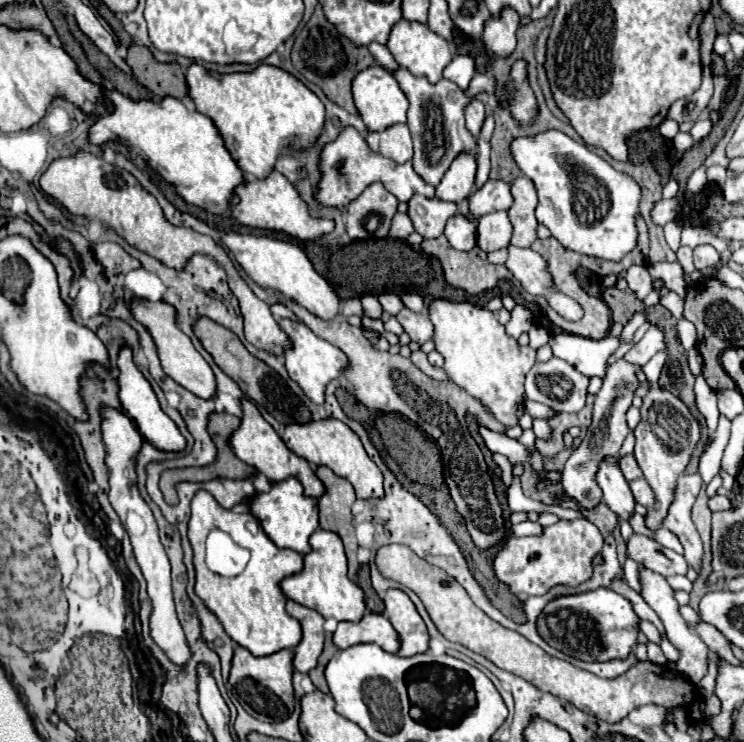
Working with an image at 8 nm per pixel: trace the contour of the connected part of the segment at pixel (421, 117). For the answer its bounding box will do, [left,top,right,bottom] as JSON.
[394,67,478,185]

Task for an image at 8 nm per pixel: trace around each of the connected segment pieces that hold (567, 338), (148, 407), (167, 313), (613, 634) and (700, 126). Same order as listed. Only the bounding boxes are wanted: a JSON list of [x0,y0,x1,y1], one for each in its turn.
[[550,333,620,377],[118,345,186,453],[132,301,216,399],[538,587,640,661],[690,119,712,141]]

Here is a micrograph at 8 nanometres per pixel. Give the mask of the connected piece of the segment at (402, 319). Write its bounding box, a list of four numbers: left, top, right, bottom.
[396,307,434,343]

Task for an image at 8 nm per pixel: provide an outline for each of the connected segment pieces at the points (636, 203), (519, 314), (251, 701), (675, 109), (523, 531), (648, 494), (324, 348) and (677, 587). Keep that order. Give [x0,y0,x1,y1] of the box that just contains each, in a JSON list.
[[512,131,640,261],[506,305,532,339],[228,647,294,723],[668,67,712,123],[509,520,543,536],[630,477,652,507],[280,319,350,403],[668,575,692,593]]

